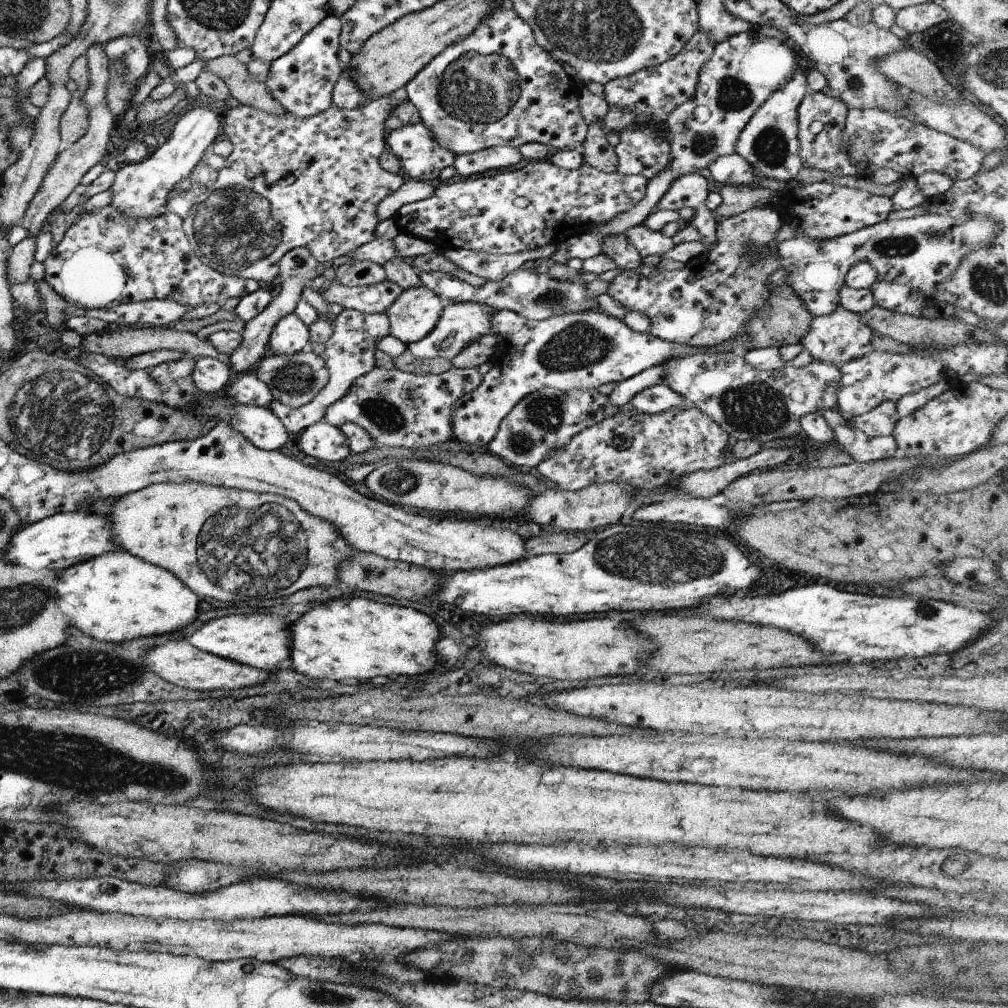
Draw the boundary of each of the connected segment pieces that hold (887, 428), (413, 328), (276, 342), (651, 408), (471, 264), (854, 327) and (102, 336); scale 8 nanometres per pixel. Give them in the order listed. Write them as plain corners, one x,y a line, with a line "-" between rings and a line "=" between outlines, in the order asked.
890,400
884,401
870,412
850,418
850,424
855,431
872,438
890,436
899,420
896,403
=
424,285
404,289
394,303
384,312
391,325
390,333
407,346
423,340
440,320
446,303
=
292,312
274,326
269,337
268,351
292,355
308,349
311,335
308,326
=
664,383
638,392
630,403
637,411
644,414
662,414
668,410
686,410
689,405
680,394
674,392
=
547,245
534,251
525,251
512,255
490,255
483,251
465,249
445,250
444,256
457,268
469,274
484,278
486,281
500,281
509,273
522,267
526,261
549,258
556,252
557,246
=
842,305
838,310
834,310
830,316
812,317
812,324
808,334
802,338
802,348
806,348
816,362
826,362
826,364
835,364
840,370
842,366
858,360
866,354
874,352
870,344
872,335
870,326
862,322
861,315
854,314
846,310
=
137,327
122,328
114,332
93,333
83,338
81,347
82,352
105,355
112,359
127,359
132,356
155,351
160,349
171,349
192,354
192,357
198,356
211,357
219,362
231,366
231,356
225,353
220,353
211,346
211,343
206,340
198,340
195,334
186,332
177,332
172,327

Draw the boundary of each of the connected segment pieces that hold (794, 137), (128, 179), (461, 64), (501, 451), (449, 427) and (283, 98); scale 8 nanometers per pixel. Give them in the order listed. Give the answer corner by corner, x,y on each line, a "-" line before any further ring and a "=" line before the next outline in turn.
798,69
784,88
770,94
770,98
754,112
754,116
742,129
736,141
736,153
748,160
750,166
760,172
760,176
788,183
802,170
803,164
798,154
798,106
806,98
808,90
807,76
=
207,100
196,106
194,110
188,110
174,126
167,142
158,147
158,150
138,163
127,163
124,168
116,164
116,179
110,191
113,200
110,204
119,213
127,217
138,219
161,216
166,213
169,198
175,194
174,185
183,181
194,171
194,168
202,161
205,153
211,149
212,144
222,137
222,127
218,114
209,110
=
510,1
503,5
494,7
489,14
476,26
476,29
468,34
461,41
449,45
439,56
436,56
428,65
406,86
407,100
416,106
423,124
429,128
431,134
439,145
444,146
455,155
465,153
474,153
491,147
498,147
502,144
508,146
521,146
527,143
544,144
544,147
552,151
562,151
565,149
581,149
587,138
588,128
579,108
579,96
582,92
583,83
576,82
564,72
560,63
558,63
542,46
536,43
534,32
531,27
514,11
=
545,387
528,397
522,398
522,401
514,406
514,409
500,422
494,439
487,445
487,450
490,450
490,453
494,453
496,456
498,455
497,457
500,457
513,467
520,466
522,468
522,466
527,466
528,468
536,468
542,460
548,458
550,451
561,449
582,430
599,424
605,418
614,416
617,412
626,410
626,407
626,405
614,406
610,402
609,396
600,394
597,389
586,391
572,389
571,391
561,392
=
375,367
368,374
359,377
345,396
334,402
323,417
325,422
336,427
346,423
358,424
375,439
378,446
404,447
411,449
428,449
454,443
453,407
455,403
470,392
478,389
483,376
478,369
458,369
453,367
440,375
414,375
399,369
385,370
=
329,15
308,32
293,50
271,63
265,84
286,112
296,117
312,117
333,105
333,89
343,72
338,60
340,34
339,18

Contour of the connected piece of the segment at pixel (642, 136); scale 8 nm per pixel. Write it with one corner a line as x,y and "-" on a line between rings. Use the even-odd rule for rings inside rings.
640,126
622,130
614,150
618,158
618,174
640,174
650,179
670,164
669,141
654,136
649,129
641,129

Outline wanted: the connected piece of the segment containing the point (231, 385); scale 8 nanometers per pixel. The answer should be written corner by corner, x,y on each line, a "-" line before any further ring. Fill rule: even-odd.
243,371
232,375
224,393
236,403
270,408
273,400
268,386
258,378
254,371

